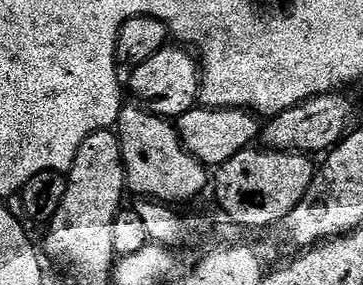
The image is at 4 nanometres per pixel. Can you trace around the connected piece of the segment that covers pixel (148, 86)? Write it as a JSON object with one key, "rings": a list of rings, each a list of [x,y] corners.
{"rings":[[[180,45],[163,47],[150,61],[131,68],[126,87],[132,90],[137,104],[152,115],[161,115],[163,119],[175,121],[182,113],[197,106],[200,97],[200,65],[197,56],[191,50]]]}

